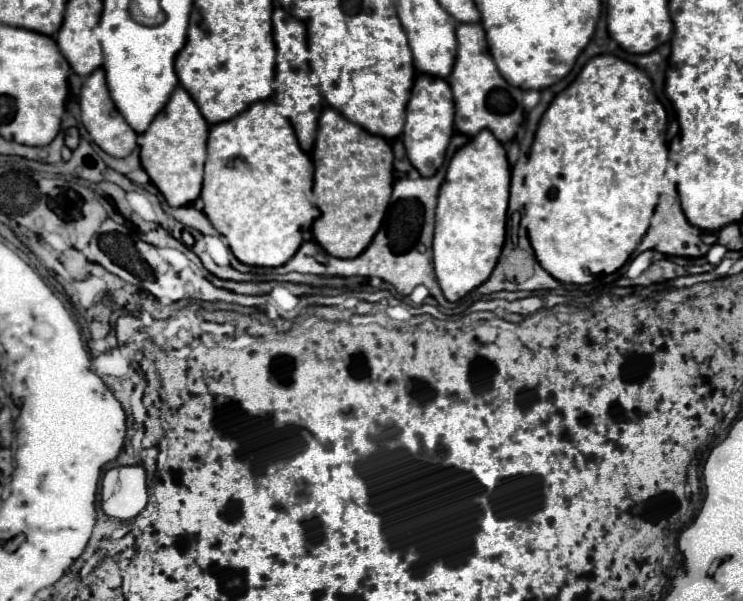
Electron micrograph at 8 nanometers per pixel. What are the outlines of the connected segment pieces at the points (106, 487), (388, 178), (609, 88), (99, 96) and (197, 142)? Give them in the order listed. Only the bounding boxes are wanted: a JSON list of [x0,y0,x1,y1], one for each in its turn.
[[102,466,148,522],[312,108,394,258],[507,54,680,284],[80,68,136,158],[138,86,208,208]]

